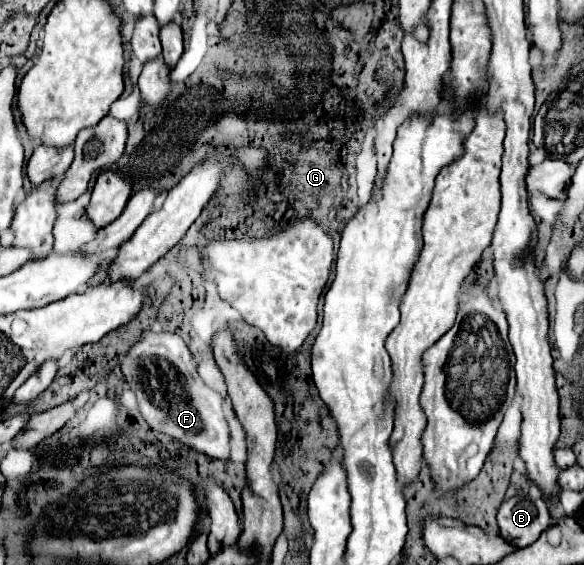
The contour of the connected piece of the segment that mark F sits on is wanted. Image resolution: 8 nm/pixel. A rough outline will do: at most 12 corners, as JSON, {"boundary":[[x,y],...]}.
{"boundary":[[145,330],[121,360],[147,424],[229,458],[223,398],[181,336]]}

